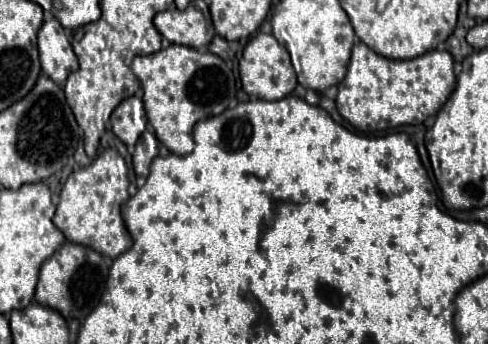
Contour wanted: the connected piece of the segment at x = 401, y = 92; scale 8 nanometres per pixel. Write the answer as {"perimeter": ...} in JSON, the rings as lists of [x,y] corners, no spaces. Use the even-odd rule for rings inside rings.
{"perimeter":[[[359,43],[359,45],[355,45],[355,47],[353,47],[353,53],[351,53],[351,63],[349,63],[349,67],[347,67],[347,75],[345,75],[345,79],[339,83],[337,111],[341,113],[341,117],[343,117],[343,119],[347,119],[347,121],[349,121],[355,129],[359,129],[359,131],[363,131],[363,133],[371,131],[371,125],[373,125],[373,123],[375,123],[375,125],[383,125],[383,123],[387,123],[389,127],[397,127],[397,125],[411,125],[411,123],[423,123],[427,117],[435,115],[435,113],[439,111],[439,107],[443,107],[443,103],[449,99],[449,95],[451,95],[453,87],[455,87],[455,73],[453,73],[453,57],[451,57],[451,53],[449,53],[449,51],[429,51],[429,53],[425,53],[425,55],[415,57],[415,59],[395,61],[395,59],[381,57],[381,55],[377,55],[375,51],[371,51],[365,43]]]}

